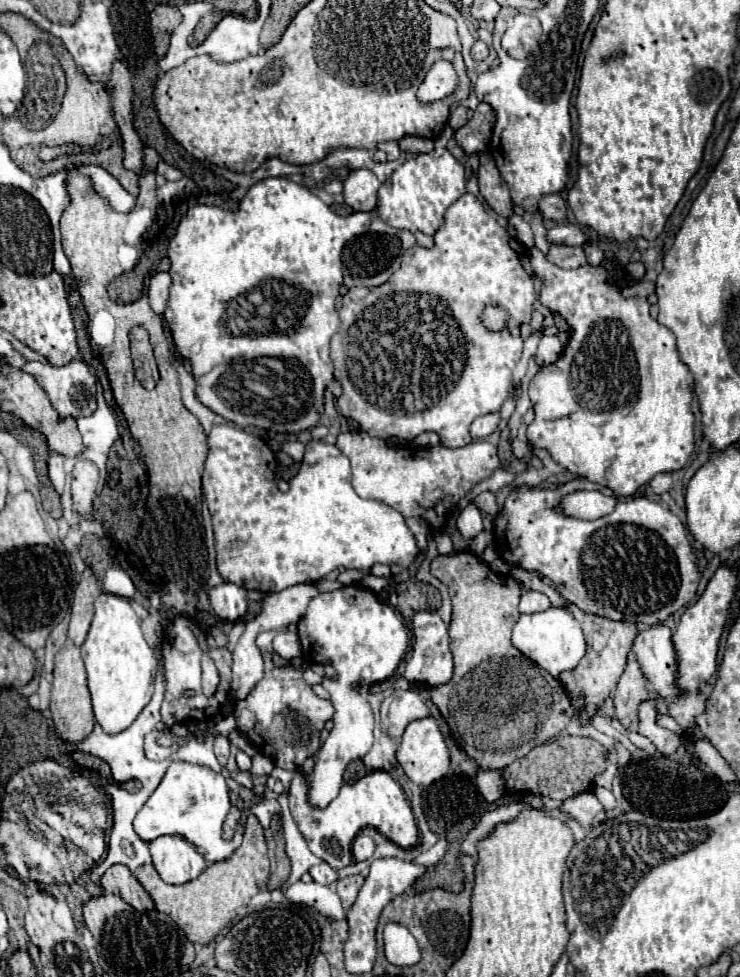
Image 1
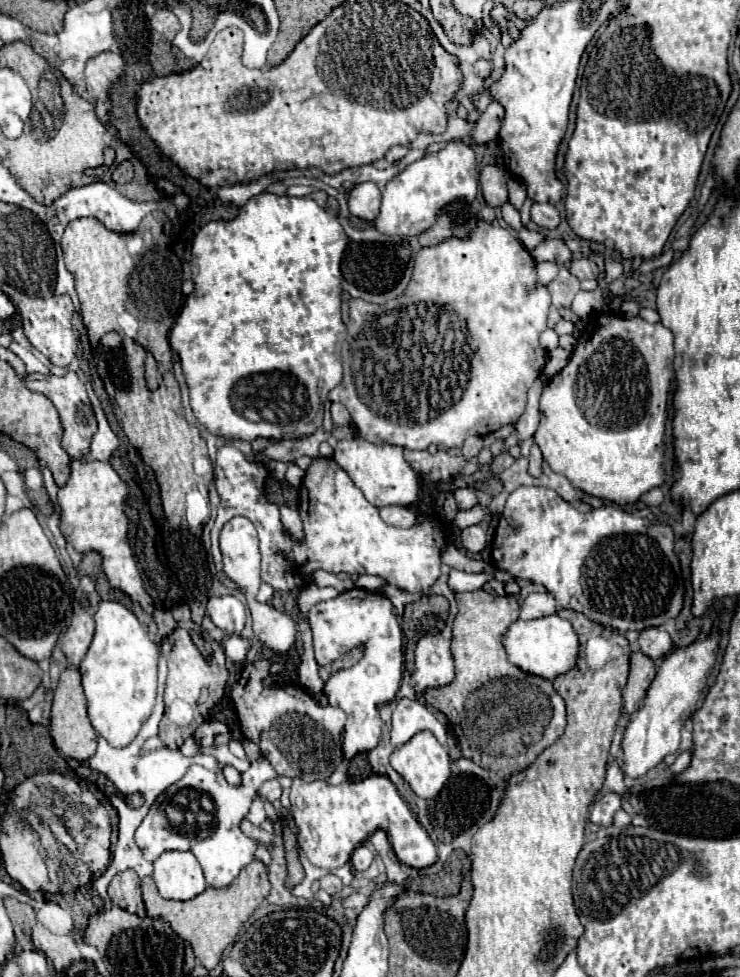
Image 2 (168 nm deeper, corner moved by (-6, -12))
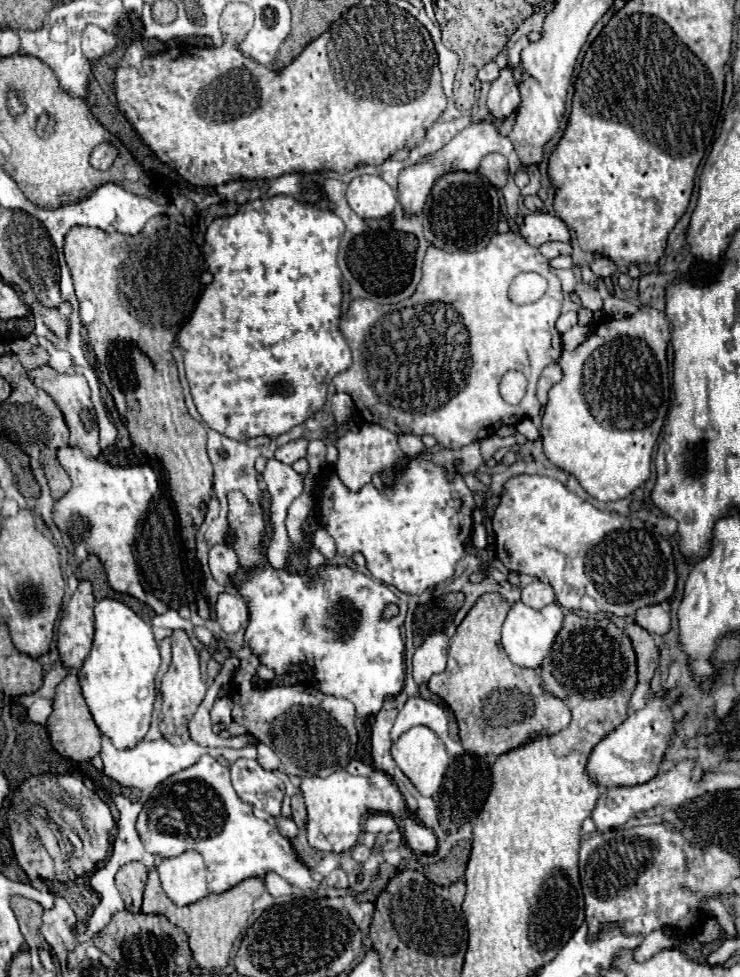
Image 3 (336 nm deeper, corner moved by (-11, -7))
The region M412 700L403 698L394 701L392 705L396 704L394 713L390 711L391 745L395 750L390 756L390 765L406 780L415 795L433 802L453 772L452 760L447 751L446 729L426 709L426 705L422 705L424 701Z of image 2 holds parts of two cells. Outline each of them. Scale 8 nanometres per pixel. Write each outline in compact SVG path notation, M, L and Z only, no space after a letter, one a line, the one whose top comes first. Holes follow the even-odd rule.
M403 698L394 701L392 705L396 704L394 713L390 711L391 745L400 748L419 731L429 730L442 746L447 746L445 725L426 709L426 705L422 705L424 701L412 700Z
M429 730L419 731L400 748L395 748L390 756L390 765L406 780L415 795L430 802L440 794L453 772L447 746L442 746Z

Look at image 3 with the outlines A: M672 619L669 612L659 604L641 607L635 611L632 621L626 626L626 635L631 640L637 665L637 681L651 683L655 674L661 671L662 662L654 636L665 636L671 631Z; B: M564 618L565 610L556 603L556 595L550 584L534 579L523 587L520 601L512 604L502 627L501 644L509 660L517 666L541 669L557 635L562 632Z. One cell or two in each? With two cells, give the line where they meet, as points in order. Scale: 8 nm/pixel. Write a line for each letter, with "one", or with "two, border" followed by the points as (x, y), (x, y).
A: two, border (631, 621), (636, 622), (654, 635)
B: two, border (520, 601), (534, 609), (539, 609), (552, 602), (555, 603)

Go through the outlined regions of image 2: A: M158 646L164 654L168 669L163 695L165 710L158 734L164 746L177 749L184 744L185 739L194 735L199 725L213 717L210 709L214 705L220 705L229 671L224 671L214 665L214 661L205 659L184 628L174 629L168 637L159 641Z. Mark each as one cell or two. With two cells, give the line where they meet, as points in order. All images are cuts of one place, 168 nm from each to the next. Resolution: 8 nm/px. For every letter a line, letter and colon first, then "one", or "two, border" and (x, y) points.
A: one

